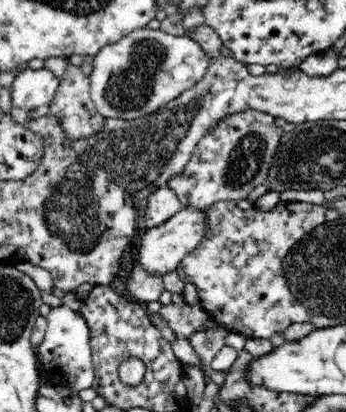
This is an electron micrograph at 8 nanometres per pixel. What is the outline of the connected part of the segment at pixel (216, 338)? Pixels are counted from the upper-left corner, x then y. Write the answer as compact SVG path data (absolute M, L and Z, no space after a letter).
M216 325L211 330L198 332L190 337L189 342L200 365L205 377L210 377L211 381L216 383L219 390L224 384L228 370L217 371L211 368L212 360L218 355L220 349L226 345L226 339L230 332L222 325Z

